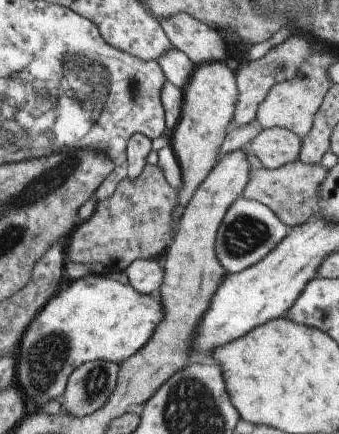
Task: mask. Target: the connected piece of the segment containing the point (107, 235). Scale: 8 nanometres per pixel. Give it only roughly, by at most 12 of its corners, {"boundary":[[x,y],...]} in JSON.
{"boundary":[[157,165],[120,180],[65,259],[125,271],[161,258],[178,190]]}

